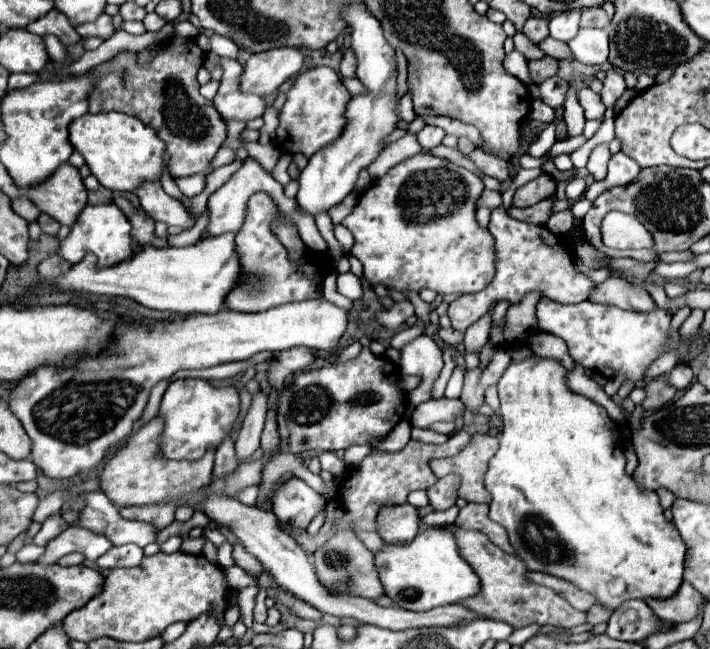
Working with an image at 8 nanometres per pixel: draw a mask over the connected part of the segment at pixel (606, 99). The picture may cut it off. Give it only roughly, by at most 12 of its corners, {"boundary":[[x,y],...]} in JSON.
{"boundary":[[610,70],[600,92],[606,108],[612,108],[626,90],[620,72]]}

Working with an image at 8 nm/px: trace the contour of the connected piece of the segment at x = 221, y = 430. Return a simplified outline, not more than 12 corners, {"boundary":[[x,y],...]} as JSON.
{"boundary":[[176,380],[162,396],[160,448],[196,462],[240,414],[234,386]]}

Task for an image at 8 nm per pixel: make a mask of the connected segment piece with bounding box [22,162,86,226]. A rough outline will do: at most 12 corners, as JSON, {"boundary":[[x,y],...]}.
{"boundary":[[60,164],[22,192],[66,226],[86,206],[78,170]]}

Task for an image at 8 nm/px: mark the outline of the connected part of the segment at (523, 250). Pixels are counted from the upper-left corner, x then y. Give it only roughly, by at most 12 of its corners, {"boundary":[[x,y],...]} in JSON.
{"boundary":[[492,210],[492,282],[448,308],[466,330],[500,300],[578,304],[594,282],[570,244]]}

